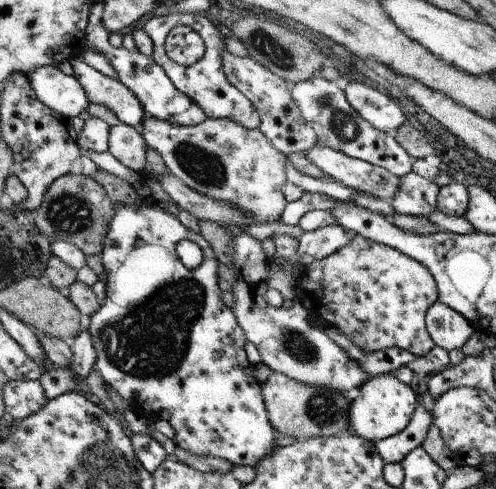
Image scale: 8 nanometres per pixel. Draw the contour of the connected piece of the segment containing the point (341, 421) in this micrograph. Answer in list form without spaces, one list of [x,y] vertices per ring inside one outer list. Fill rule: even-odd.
[[[278,372],[261,384],[261,390],[269,409],[270,424],[284,436],[303,441],[312,436],[339,436],[342,430],[349,429],[350,400],[343,392],[326,386],[302,384]]]

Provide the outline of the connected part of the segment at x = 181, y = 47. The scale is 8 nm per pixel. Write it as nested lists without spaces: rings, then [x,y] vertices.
[[[178,25],[169,33],[166,51],[173,61],[189,67],[202,58],[205,46],[193,28]]]

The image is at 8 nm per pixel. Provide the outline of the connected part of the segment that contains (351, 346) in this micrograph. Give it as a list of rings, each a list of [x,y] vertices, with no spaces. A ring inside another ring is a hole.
[[[325,325],[323,331],[330,340],[334,340],[366,372],[368,378],[394,372],[394,370],[406,366],[417,358],[407,350],[396,347],[380,352],[364,352],[354,342],[350,342],[344,334],[340,334],[340,330],[336,330],[334,326]]]

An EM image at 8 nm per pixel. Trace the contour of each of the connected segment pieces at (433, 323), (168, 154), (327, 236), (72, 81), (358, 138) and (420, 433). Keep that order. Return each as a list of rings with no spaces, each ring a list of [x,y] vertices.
[[[440,301],[429,308],[425,323],[434,344],[447,352],[464,347],[476,332],[465,316]]]
[[[145,116],[140,125],[148,149],[155,150],[168,171],[186,186],[244,210],[256,222],[279,220],[289,203],[284,194],[286,158],[260,129],[247,129],[233,120],[208,117],[202,124],[178,126]]]
[[[340,225],[305,231],[298,238],[300,240],[298,260],[304,264],[304,268],[306,269],[312,262],[322,260],[334,254],[334,251],[344,248],[346,244],[350,244],[355,235]]]
[[[58,65],[40,66],[28,72],[28,78],[40,102],[66,118],[78,116],[89,105],[86,92],[74,75],[66,75]]]
[[[313,76],[310,80],[291,85],[291,89],[292,97],[298,108],[301,109],[302,116],[311,123],[322,145],[385,168],[398,178],[406,176],[412,171],[414,159],[398,144],[394,135],[376,130],[374,126],[366,122],[348,104],[344,92],[334,82],[328,82],[328,80],[320,78],[320,76]]]
[[[418,406],[404,431],[378,442],[377,451],[386,463],[398,463],[418,446],[423,446],[427,430],[430,430],[433,419],[430,411]]]

